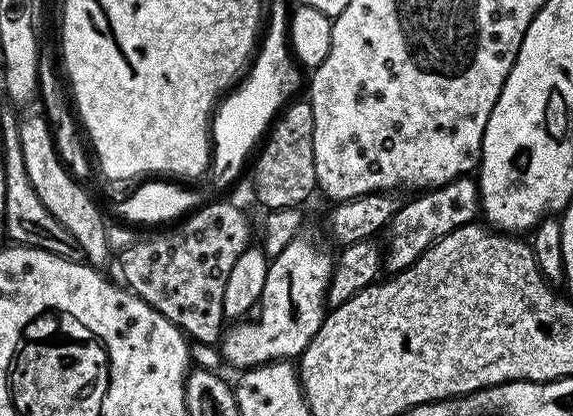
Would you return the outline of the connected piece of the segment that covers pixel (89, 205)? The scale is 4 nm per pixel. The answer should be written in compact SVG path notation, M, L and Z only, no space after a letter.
M45 115L30 116L18 125L20 134L20 150L24 154L24 170L28 170L28 182L40 194L40 202L48 206L52 218L60 222L76 238L82 250L82 255L91 265L102 266L102 263L112 255L112 249L106 233L107 221L102 220L102 212L93 200L91 193L83 188L73 176L67 165L58 156L58 147L54 145L54 133Z

